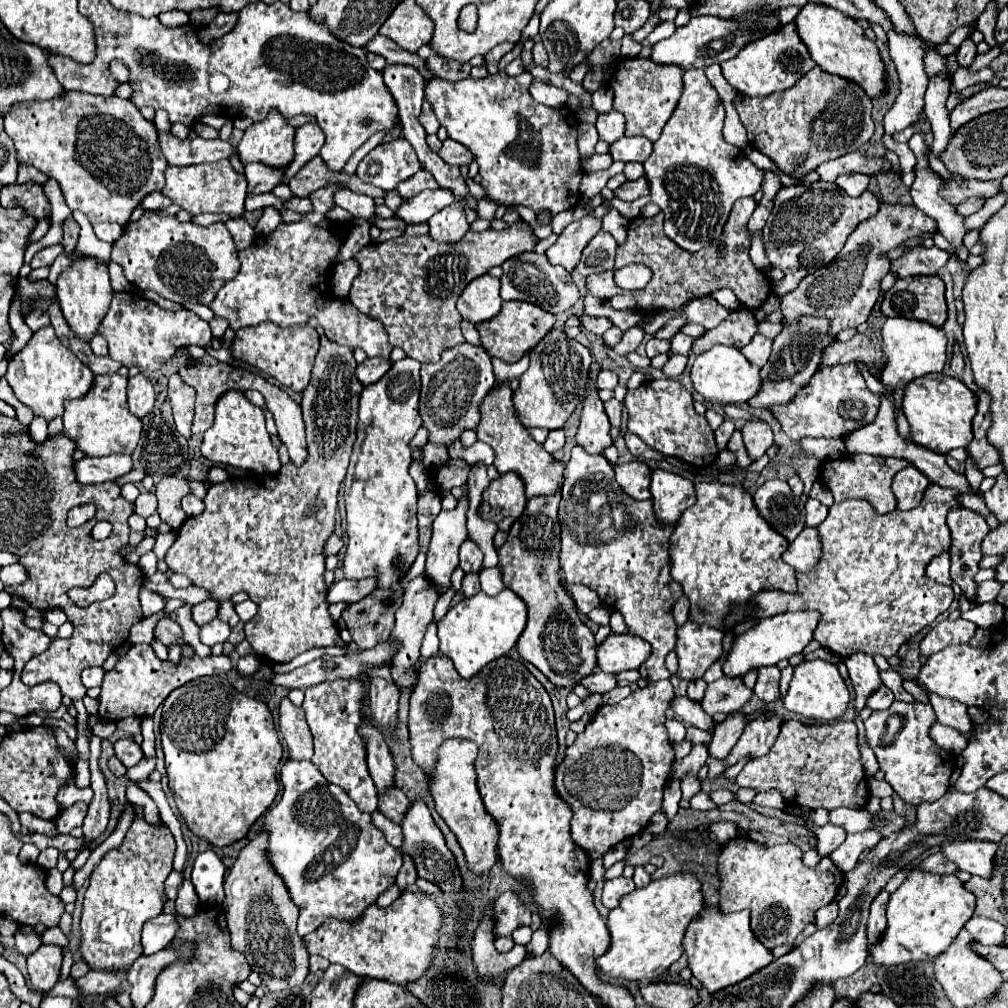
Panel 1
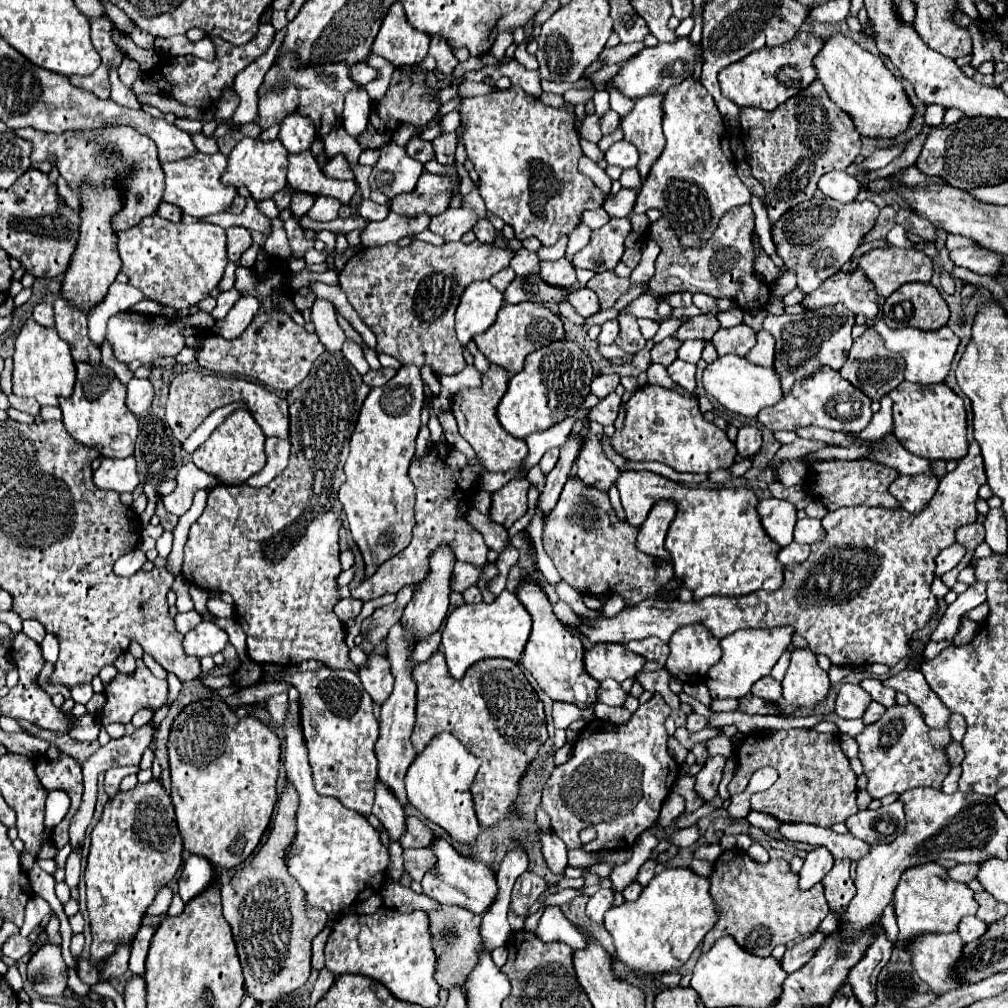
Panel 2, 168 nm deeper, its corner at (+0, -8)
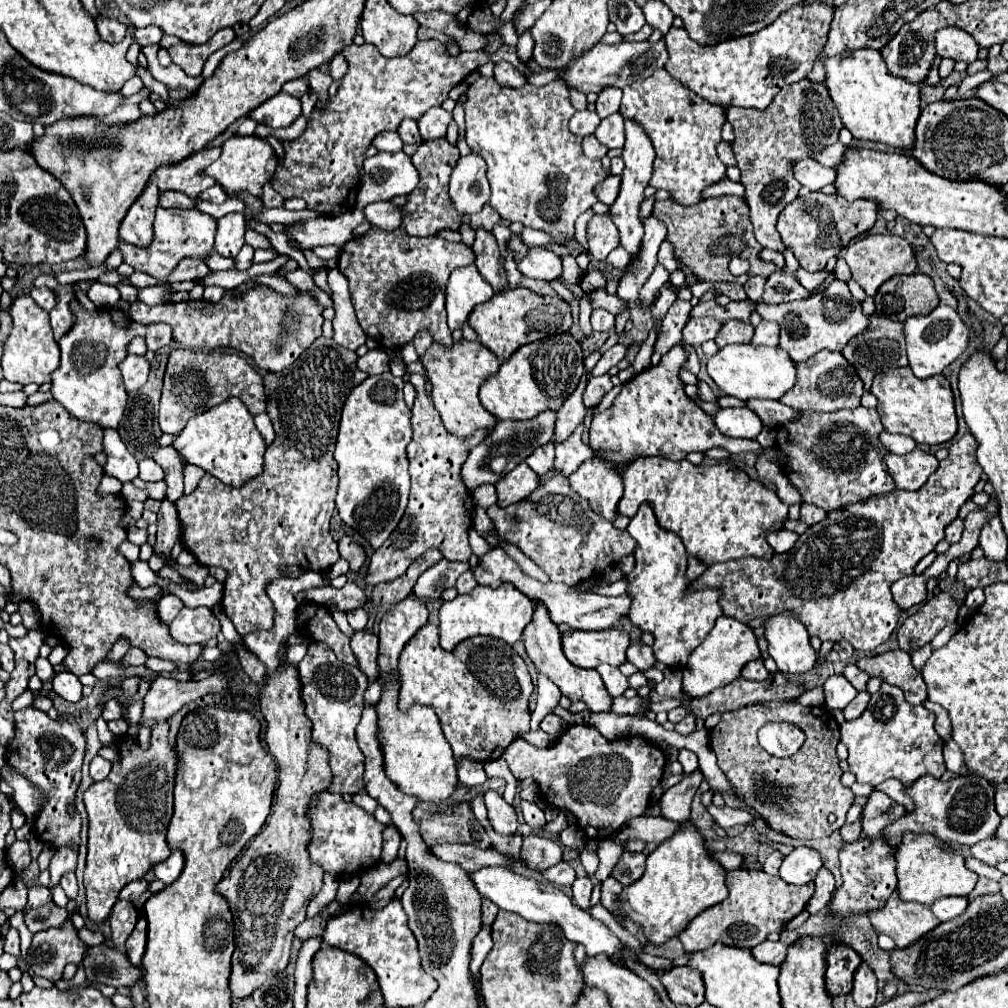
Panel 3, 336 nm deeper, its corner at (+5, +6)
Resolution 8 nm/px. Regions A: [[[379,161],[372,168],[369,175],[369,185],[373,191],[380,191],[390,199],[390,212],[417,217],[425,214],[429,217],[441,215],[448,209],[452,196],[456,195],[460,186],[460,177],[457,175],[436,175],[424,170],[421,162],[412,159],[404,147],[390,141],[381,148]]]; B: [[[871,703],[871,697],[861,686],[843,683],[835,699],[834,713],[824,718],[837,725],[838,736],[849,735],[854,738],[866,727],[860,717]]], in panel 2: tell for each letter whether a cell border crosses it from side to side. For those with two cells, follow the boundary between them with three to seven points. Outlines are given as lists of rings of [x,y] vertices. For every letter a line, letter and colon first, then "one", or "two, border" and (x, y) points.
A: two, border (424, 170), (410, 192), (396, 195), (391, 200)
B: two, border (833, 713), (846, 719), (859, 719)

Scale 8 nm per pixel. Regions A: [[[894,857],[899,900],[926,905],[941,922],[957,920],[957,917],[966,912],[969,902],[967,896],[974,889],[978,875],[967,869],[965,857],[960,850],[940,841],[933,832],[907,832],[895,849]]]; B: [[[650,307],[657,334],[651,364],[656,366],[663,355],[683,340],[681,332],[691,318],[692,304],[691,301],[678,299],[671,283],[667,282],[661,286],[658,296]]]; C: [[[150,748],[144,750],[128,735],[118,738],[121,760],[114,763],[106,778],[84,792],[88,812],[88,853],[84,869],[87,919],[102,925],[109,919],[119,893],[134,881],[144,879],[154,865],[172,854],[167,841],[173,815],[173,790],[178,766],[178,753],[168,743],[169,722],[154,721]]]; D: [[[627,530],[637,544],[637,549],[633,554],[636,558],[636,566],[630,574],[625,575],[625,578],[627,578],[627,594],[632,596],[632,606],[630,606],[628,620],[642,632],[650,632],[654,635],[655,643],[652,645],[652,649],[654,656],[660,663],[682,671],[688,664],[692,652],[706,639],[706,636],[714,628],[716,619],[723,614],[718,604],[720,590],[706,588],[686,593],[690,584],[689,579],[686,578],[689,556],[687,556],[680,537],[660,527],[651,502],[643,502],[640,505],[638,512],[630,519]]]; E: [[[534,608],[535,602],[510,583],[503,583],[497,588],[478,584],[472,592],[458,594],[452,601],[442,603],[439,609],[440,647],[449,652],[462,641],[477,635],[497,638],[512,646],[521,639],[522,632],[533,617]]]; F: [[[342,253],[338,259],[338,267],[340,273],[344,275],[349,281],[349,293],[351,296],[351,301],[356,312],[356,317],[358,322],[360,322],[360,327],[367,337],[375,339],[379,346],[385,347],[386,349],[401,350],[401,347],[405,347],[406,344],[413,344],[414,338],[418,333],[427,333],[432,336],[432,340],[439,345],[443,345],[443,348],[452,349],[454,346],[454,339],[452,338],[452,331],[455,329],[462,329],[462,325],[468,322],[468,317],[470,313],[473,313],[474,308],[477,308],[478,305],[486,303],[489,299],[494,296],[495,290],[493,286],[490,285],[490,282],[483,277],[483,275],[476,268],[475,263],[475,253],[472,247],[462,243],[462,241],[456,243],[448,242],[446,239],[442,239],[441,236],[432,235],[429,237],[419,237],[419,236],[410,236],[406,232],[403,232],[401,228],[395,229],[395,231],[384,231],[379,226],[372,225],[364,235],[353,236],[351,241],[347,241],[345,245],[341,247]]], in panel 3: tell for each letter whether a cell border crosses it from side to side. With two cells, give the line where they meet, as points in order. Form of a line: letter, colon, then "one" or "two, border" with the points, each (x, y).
A: two, border (966, 897), (963, 895), (943, 896), (928, 907)
B: two, border (677, 297), (662, 318), (657, 335)
C: one
D: one
E: one
F: two, border (473, 265), (457, 267), (449, 275), (445, 286), (446, 323), (451, 332)

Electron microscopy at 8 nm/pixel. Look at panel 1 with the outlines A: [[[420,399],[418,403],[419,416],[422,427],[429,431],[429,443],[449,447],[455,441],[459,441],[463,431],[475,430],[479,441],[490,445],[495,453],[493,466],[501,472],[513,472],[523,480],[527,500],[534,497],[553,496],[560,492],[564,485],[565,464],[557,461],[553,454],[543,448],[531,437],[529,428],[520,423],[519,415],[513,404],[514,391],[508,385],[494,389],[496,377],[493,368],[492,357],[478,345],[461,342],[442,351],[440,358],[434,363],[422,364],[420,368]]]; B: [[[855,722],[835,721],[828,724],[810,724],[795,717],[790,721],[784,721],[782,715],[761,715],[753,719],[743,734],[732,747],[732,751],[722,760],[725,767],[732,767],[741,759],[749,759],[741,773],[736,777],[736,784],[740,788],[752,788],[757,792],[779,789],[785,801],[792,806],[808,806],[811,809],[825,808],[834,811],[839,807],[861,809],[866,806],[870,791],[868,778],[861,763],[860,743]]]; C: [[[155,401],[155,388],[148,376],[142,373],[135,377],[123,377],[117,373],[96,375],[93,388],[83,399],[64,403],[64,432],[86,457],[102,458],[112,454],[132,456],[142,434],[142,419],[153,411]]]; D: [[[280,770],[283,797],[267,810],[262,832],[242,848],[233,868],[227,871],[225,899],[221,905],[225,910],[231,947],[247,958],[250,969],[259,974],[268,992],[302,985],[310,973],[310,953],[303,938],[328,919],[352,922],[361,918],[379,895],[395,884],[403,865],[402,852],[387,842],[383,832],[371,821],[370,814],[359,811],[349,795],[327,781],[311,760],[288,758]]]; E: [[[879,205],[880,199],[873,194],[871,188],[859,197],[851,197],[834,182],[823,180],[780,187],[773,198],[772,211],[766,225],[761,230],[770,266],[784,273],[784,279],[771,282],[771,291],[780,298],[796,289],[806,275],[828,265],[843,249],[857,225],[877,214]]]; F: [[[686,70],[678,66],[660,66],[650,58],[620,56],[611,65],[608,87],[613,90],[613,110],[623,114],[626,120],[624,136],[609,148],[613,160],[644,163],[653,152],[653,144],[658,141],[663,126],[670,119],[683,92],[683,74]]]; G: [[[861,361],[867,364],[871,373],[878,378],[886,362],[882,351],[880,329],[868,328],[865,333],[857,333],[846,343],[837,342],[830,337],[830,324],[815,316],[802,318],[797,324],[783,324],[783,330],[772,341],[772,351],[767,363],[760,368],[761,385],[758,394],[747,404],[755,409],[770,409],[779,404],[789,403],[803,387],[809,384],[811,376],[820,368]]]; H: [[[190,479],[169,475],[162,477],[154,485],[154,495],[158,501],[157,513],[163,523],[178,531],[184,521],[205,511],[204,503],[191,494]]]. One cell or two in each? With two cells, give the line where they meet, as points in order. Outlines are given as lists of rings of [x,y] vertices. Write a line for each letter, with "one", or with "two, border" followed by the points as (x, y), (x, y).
A: two, border (493, 389), (480, 403), (479, 420), (475, 429)
B: two, border (784, 721), (780, 725), (778, 734), (767, 753), (752, 758), (749, 761)
C: two, border (128, 377), (126, 386), (127, 407), (132, 414), (141, 420)
D: two, border (262, 832), (267, 836), (266, 859), (297, 908), (295, 929), (302, 938)
E: one
F: two, border (624, 136), (642, 135), (653, 142)
G: two, border (834, 339), (820, 354), (817, 366), (819, 368)
H: two, border (190, 494), (186, 494), (180, 501), (180, 506), (188, 517)

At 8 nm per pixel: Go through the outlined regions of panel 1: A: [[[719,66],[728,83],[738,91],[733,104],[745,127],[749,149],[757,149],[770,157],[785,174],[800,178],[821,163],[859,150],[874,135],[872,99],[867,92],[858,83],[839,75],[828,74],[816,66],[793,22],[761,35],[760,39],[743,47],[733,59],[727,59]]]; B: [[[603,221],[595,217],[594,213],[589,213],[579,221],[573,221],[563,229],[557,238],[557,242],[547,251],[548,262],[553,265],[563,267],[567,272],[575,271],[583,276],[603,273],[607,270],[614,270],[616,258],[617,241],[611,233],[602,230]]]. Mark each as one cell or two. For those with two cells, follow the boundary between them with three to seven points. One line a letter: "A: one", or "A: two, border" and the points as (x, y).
A: two, border (816, 66), (791, 86), (768, 95), (748, 96), (737, 92)
B: two, border (601, 230), (582, 249), (579, 260), (573, 268), (574, 270)

